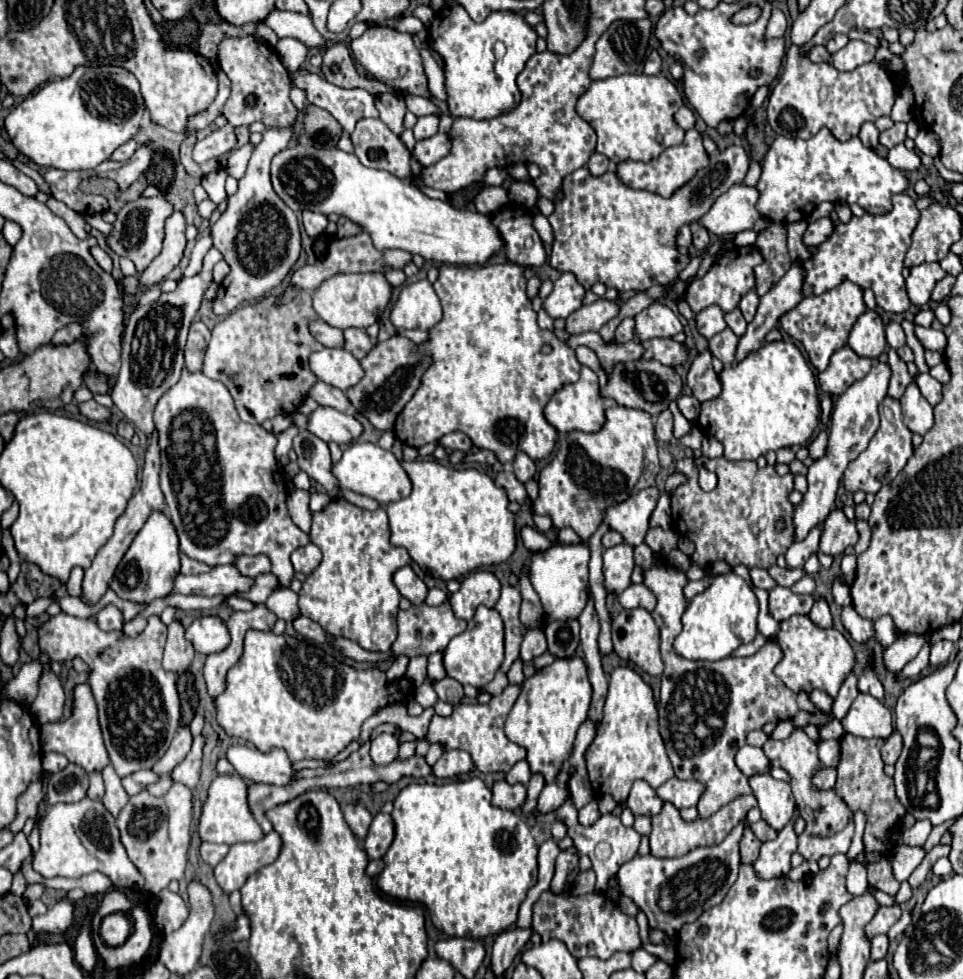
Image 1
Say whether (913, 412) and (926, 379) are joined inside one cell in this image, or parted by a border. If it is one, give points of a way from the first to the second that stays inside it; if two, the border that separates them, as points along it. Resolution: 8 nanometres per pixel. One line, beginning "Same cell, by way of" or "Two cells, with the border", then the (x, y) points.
Two cells, with the border (917, 375), (916, 384), (918, 384), (918, 388), (920, 389), (922, 396), (924, 396), (924, 398), (933, 407)

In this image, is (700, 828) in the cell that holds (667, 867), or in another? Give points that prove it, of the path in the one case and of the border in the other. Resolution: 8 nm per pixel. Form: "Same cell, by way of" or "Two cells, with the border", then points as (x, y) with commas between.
Two cells, with the border (650, 854), (660, 858), (677, 858), (685, 856), (696, 848), (712, 847), (713, 845), (721, 844), (721, 841), (724, 841), (725, 837), (740, 823)

